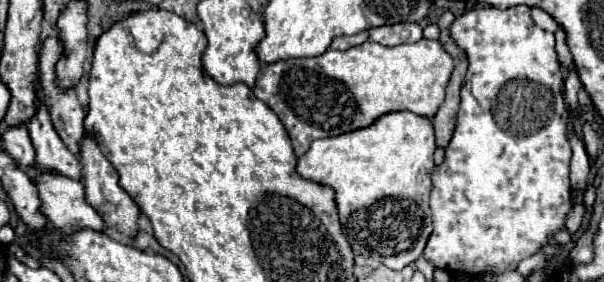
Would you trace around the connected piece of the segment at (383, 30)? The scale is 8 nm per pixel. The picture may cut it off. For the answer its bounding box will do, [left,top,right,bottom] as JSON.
[370,23,422,45]

